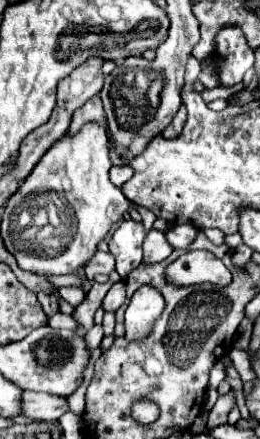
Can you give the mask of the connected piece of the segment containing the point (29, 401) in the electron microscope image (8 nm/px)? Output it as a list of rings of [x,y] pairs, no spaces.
[[[25,391],[25,417],[37,421],[57,421],[69,409],[67,399],[51,395],[51,393],[37,393]]]

